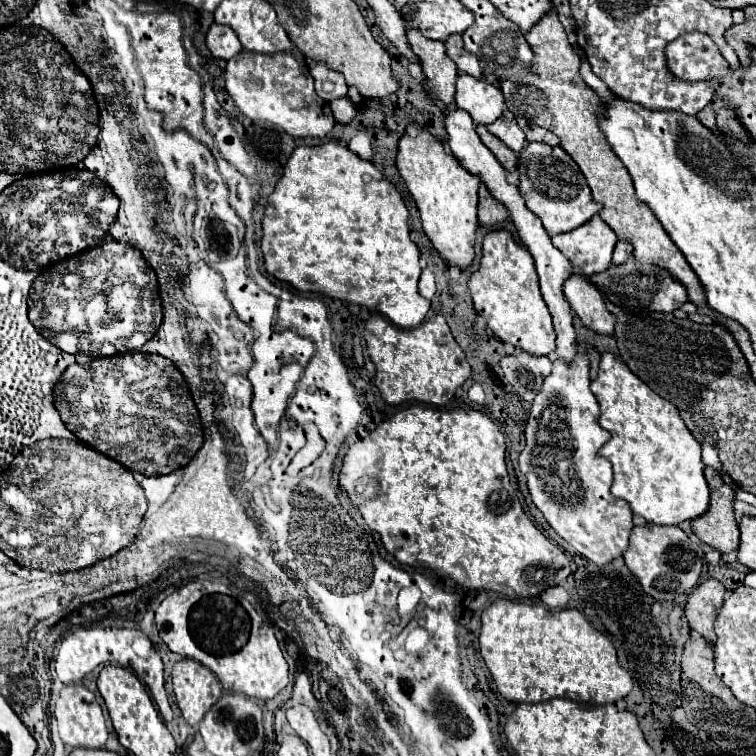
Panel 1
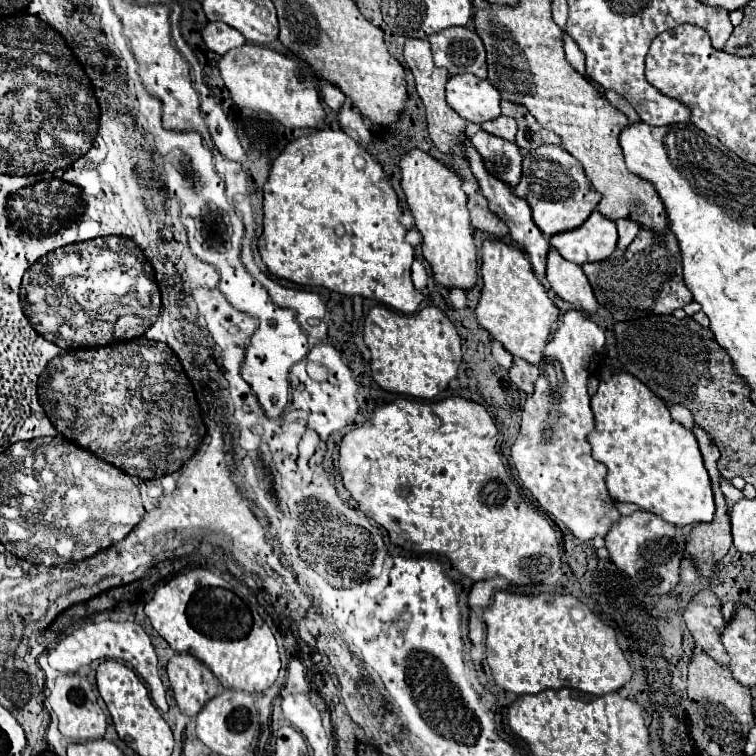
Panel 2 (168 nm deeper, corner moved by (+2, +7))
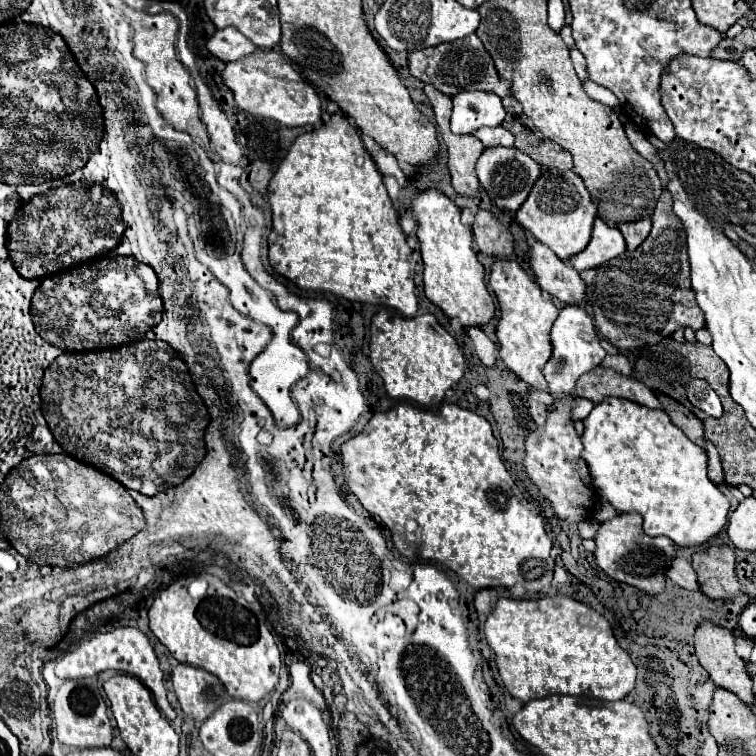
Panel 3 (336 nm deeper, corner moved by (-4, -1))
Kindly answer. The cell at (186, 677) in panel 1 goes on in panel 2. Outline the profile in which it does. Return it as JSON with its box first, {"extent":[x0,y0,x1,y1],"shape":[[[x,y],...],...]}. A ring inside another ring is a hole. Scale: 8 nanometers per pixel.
{"extent":[167,653,219,717],"shape":[[[175,653],[167,663],[167,675],[181,713],[189,717],[195,717],[219,691],[219,681],[211,669],[189,653]]]}

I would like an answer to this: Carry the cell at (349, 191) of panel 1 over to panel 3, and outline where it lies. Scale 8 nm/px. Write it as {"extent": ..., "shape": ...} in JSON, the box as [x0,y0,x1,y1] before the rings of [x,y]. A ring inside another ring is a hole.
{"extent":[269,113,417,317],"shape":[[[343,113],[331,115],[331,121],[311,133],[299,135],[289,147],[269,183],[269,205],[273,211],[273,229],[269,235],[271,267],[297,283],[305,291],[333,293],[349,301],[385,305],[411,317],[417,313],[417,297],[411,267],[411,249],[399,227],[383,177],[375,161],[361,143],[359,131]]]}

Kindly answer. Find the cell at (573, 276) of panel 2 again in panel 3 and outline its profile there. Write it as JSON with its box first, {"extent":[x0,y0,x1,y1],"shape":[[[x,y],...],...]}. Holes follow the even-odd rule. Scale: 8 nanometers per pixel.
{"extent":[529,243,585,305],"shape":[[[533,243],[529,249],[529,267],[543,291],[567,305],[581,305],[585,299],[585,283],[571,263],[563,263],[551,255],[549,247]]]}

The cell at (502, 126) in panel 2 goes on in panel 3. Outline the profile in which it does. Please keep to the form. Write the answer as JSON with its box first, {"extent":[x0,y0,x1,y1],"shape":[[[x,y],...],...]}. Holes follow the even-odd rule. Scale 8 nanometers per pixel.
{"extent":[473,127,513,147],"shape":[[[483,127],[473,133],[485,147],[513,147],[513,135],[503,127]]]}

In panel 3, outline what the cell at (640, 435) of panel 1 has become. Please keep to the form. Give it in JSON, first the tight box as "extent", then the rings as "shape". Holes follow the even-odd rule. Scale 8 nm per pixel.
{"extent":[583,397,729,547],"shape":[[[609,397],[593,407],[583,425],[583,459],[595,491],[621,513],[639,513],[649,537],[665,535],[679,547],[699,547],[721,533],[729,499],[707,477],[705,449],[675,427],[665,411]]]}

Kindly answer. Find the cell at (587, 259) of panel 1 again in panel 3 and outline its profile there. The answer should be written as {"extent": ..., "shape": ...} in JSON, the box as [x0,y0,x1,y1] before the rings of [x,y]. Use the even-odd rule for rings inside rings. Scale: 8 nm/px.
{"extent":[569,219,627,273],"shape":[[[595,219],[589,245],[579,255],[575,255],[569,263],[581,273],[585,269],[593,269],[593,267],[599,267],[599,265],[615,259],[625,249],[627,249],[625,239],[617,231],[617,227],[609,227],[605,221]]]}

